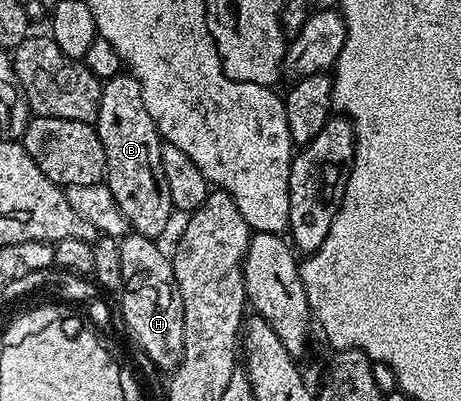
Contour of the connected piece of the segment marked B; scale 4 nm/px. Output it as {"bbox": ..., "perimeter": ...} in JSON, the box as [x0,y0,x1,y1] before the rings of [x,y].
{"bbox":[96,73,176,240],"perimeter":[[[123,73],[103,82],[96,126],[106,158],[104,182],[116,205],[120,205],[120,213],[124,213],[127,224],[137,234],[161,240],[170,223],[170,214],[175,214],[176,208],[170,200],[168,181],[160,165],[164,140],[158,134],[154,119],[148,117],[148,109],[144,109],[142,86],[133,75]]]}

